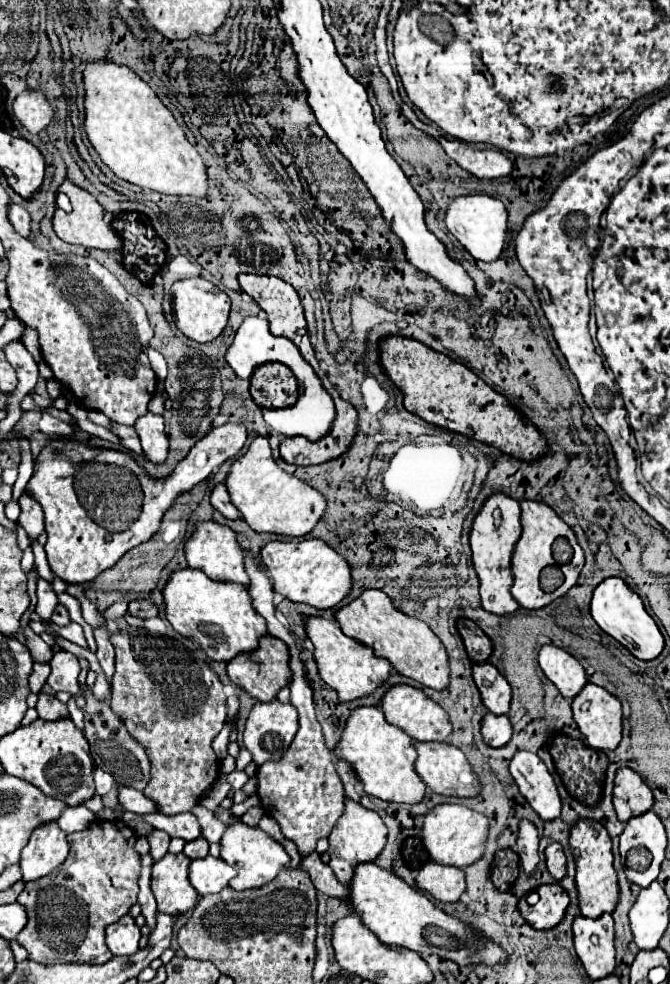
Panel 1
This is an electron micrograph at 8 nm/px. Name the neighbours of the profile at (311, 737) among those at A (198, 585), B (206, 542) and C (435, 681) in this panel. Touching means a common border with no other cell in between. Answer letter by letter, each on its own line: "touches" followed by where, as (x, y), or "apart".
A: touches (256, 610)
B: touches (245, 569)
C: apart

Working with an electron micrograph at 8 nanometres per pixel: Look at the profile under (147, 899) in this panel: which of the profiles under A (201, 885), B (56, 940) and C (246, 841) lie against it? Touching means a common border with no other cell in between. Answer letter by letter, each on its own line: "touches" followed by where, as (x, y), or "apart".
A: apart
B: touches (138, 879)
C: apart

